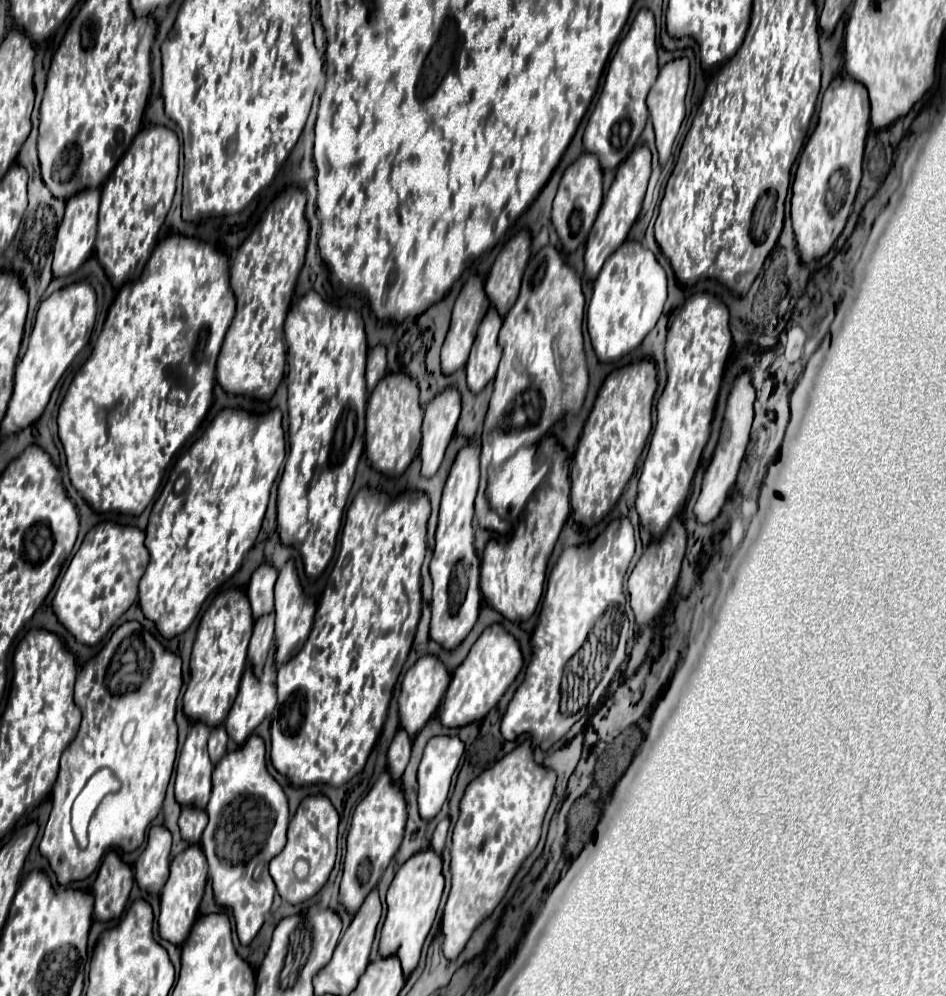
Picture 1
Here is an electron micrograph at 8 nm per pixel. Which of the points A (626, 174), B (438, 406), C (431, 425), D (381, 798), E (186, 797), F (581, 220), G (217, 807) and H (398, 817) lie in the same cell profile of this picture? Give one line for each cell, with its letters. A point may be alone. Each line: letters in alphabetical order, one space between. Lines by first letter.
A
B C
D H
E
F
G

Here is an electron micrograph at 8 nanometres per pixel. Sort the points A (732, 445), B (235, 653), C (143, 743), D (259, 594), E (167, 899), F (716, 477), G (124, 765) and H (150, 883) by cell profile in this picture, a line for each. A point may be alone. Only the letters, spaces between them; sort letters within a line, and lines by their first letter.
A F
B
C G
D
E
H

